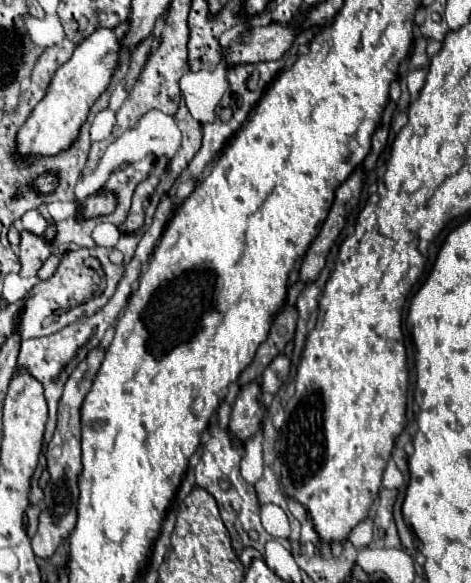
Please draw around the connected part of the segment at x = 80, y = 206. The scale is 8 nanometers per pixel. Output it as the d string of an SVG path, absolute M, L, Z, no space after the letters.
M100 189L84 199L76 199L74 207L78 211L78 219L94 219L100 215L110 215L118 205L118 197L110 189Z

